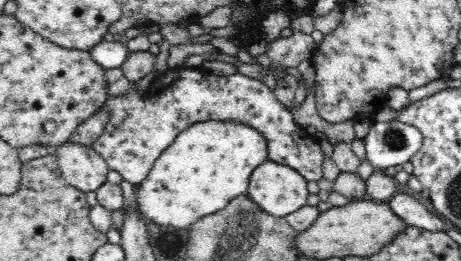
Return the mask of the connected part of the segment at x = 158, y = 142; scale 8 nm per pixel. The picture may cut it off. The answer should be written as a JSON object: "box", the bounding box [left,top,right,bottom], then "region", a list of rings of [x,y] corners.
{"box":[92,67,326,187],"region":[[[181,67],[162,72],[146,88],[139,89],[130,82],[124,94],[110,95],[105,104],[108,122],[92,147],[107,162],[109,170],[119,172],[134,187],[148,176],[160,154],[184,130],[200,121],[228,121],[252,127],[267,141],[268,160],[292,167],[310,182],[324,178],[322,164],[326,156],[317,138],[294,121],[292,113],[276,99],[266,81],[238,72],[215,75],[205,68]]]}

